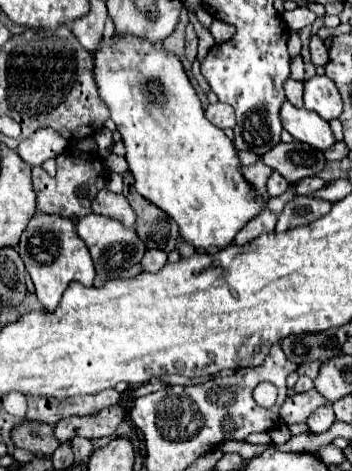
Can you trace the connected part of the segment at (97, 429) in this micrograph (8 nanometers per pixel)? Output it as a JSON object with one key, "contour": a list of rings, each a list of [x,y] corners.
{"contour":[[[118,403],[98,411],[96,415],[84,415],[84,417],[74,415],[58,421],[54,427],[54,437],[60,443],[72,441],[74,437],[86,437],[86,439],[110,437],[124,419],[126,419],[126,407]]]}

